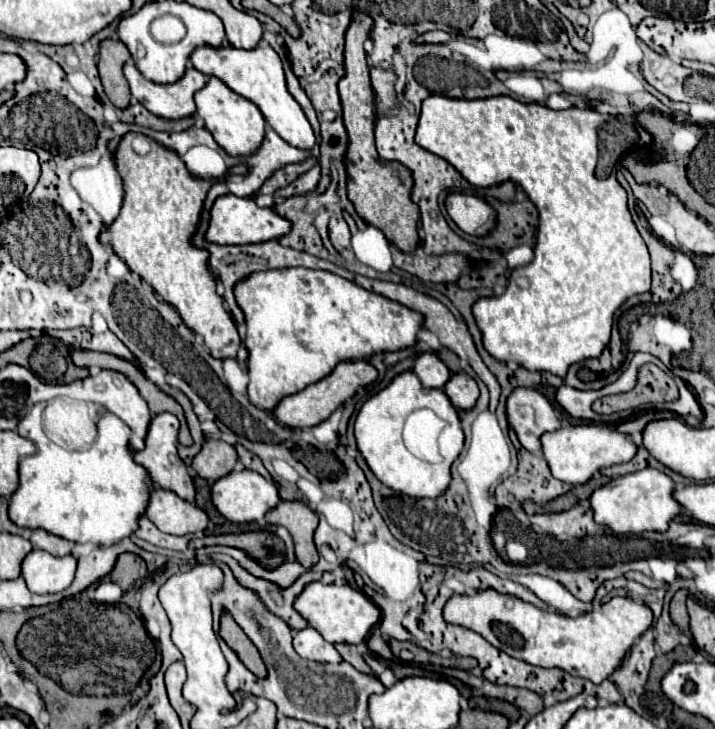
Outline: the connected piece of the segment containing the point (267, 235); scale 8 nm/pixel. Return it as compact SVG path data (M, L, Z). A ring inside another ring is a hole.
M219 196L209 210L209 228L205 232L205 240L213 244L255 244L277 240L291 230L289 220L281 218L273 208L259 208L253 198L237 198L237 196Z

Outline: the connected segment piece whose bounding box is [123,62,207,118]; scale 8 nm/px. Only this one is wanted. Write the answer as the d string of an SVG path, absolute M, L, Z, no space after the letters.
M127 62L123 66L125 78L131 86L131 94L149 110L155 112L157 116L163 118L183 118L191 116L195 112L193 104L193 94L201 90L207 82L205 74L201 74L195 68L187 68L183 78L179 78L173 84L155 84L147 80L135 64Z

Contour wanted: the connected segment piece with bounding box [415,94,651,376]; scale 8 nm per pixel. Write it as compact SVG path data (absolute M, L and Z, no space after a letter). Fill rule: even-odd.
M431 94L431 96L427 96L425 100L423 100L423 106L421 106L421 116L419 116L419 126L417 126L417 134L415 134L415 142L421 146L421 148L425 148L425 150L429 150L431 154L435 154L435 156L439 156L439 158L443 158L443 160L447 160L469 184L473 184L473 186L481 186L481 188L487 188L487 186L493 186L493 184L499 184L499 180L511 180L511 182L515 182L515 184L519 184L525 192L527 192L527 196L529 196L529 200L537 206L537 210L539 210L539 230L537 230L537 242L535 242L535 258L533 258L533 262L529 262L529 264L525 264L525 266L521 266L521 268L515 268L515 270L511 270L511 276L509 276L509 284L507 284L507 290L505 290L505 294L501 294L501 296L493 296L493 298L481 298L481 300L477 300L475 302L475 306L473 306L473 314L475 314L475 320L477 320L477 326L479 326L479 330L481 330L481 334L483 334L483 346L485 346L485 350L493 356L493 358L497 358L497 360L501 360L501 362L509 362L509 360L513 360L513 362L517 362L519 366L523 366L523 368L527 368L527 370L547 370L547 372L551 372L551 374L557 374L557 376L563 376L563 370L567 370L573 362L579 362L579 360L585 360L585 358L595 358L595 356L599 356L601 352L603 352L603 348L609 344L609 336L611 336L611 322L613 322L613 314L615 314L615 310L629 298L629 296L635 296L635 294L643 294L643 292L647 292L649 288L651 288L651 270L649 270L649 252L647 252L647 246L645 246L645 242L643 242L643 238L639 236L639 232L637 232L637 228L635 228L635 224L633 224L633 220L631 220L631 214L629 214L629 210L627 210L627 194L625 194L625 190L623 190L623 186L617 182L616 173L615 176L607 176L605 180L599 180L597 176L595 176L595 166L597 166L597 128L599 128L599 124L601 122L605 122L609 118L609 115L603 115L597 112L596 110L592 110L591 108L579 109L579 108L567 108L567 110L551 110L551 108L547 108L547 106L541 106L541 104L523 104L523 102L519 102L519 100L513 100L513 98L509 98L509 96L493 96L493 98L483 98L483 100L465 100L465 98L449 98L449 96L439 96L439 94Z

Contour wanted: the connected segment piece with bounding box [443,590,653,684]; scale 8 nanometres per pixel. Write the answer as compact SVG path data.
M483 590L475 596L451 596L443 608L443 618L449 624L481 634L489 644L517 660L541 668L561 668L571 676L601 684L621 664L635 638L651 626L653 612L633 598L615 596L579 618L567 618L557 612L539 610L515 596Z

